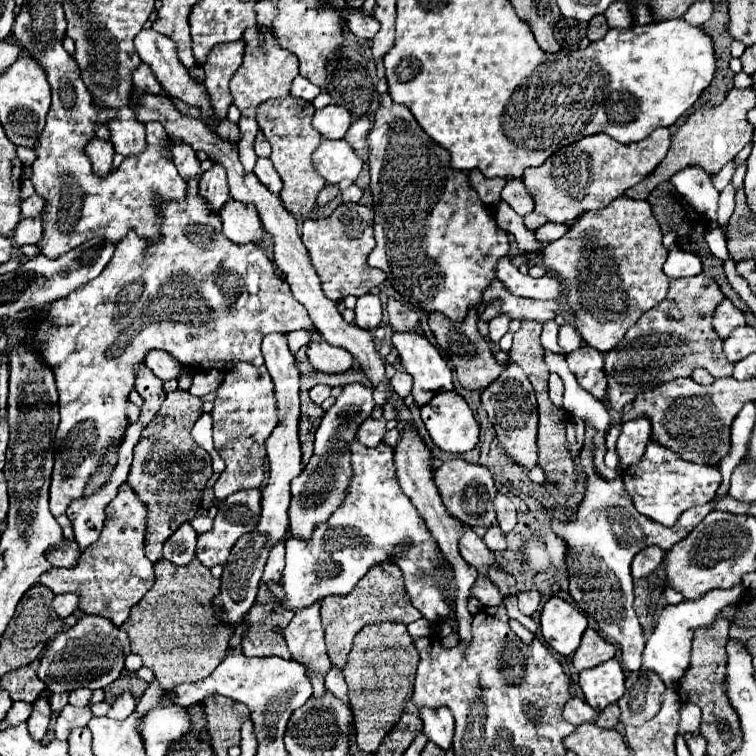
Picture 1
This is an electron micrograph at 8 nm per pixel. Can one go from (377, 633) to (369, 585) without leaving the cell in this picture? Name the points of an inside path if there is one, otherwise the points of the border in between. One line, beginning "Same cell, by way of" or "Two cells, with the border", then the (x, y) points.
Two cells, with the border (342, 669), (346, 665), (347, 657), (356, 634), (364, 626), (380, 624), (380, 622), (404, 623), (407, 625)

